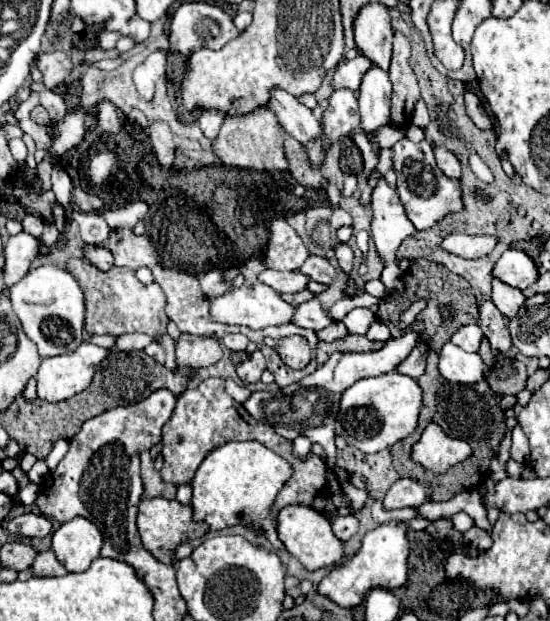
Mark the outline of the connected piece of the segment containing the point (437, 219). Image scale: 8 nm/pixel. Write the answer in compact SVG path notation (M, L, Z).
M403 137L401 141L395 143L393 151L395 151L393 167L397 173L397 191L405 205L405 213L409 215L409 219L413 221L413 225L419 231L431 229L431 227L439 225L447 215L459 213L465 209L461 181L451 179L451 177L443 175L443 171L439 171L429 141L423 139L419 143L413 143L407 137Z

